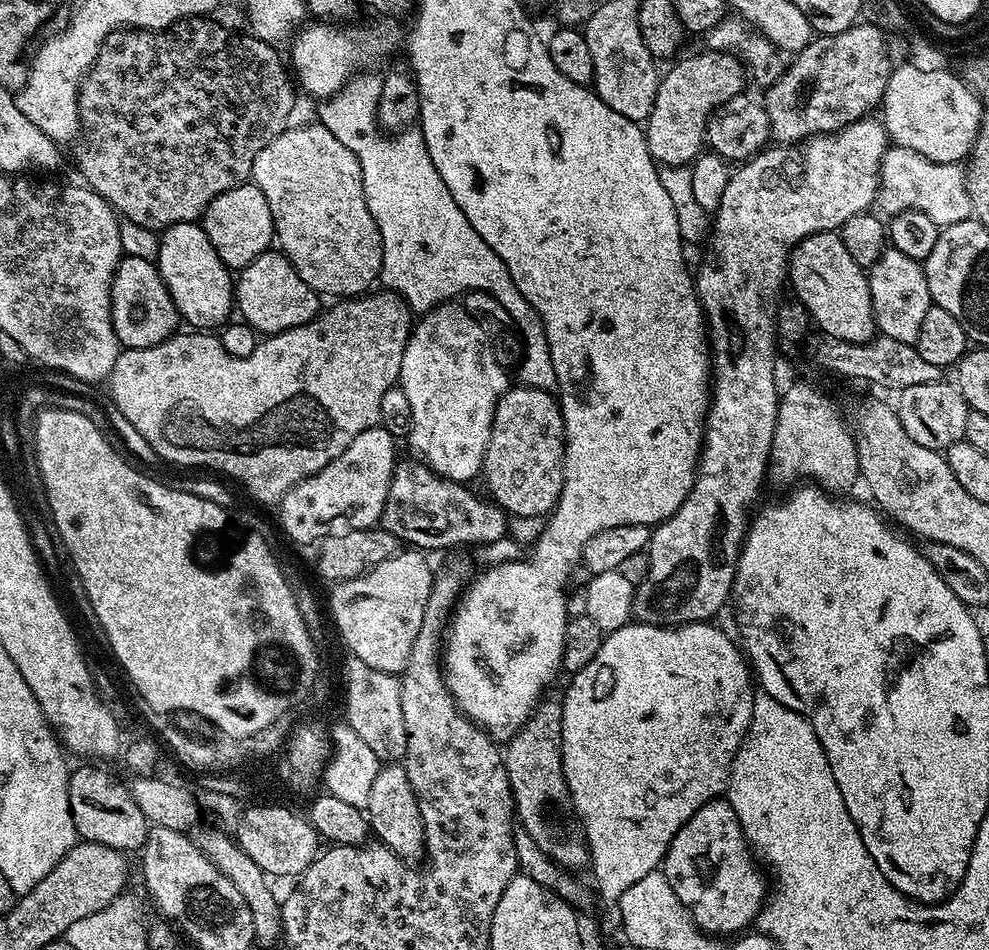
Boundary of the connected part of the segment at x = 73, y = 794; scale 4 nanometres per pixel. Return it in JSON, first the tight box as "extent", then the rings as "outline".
{"extent":[68,767,150,854],"outline":[[[73,767],[68,778],[68,797],[77,837],[89,844],[110,846],[125,854],[143,849],[150,825],[138,808],[138,802],[134,802],[131,787],[103,772],[100,769],[103,767],[88,767],[92,768]]]}

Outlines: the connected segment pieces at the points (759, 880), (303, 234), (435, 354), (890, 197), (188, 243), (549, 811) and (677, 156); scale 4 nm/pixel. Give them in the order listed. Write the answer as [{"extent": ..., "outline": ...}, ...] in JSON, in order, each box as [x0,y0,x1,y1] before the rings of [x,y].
[{"extent":[662,798,766,934],"outline":[[[717,798],[698,809],[686,826],[674,834],[664,855],[662,871],[674,894],[685,906],[690,906],[692,920],[704,932],[740,934],[751,920],[753,923],[759,917],[766,899],[765,873],[762,868],[760,873],[759,867],[739,818],[727,799]]]},{"extent":[250,122,382,298],"outline":[[[313,122],[285,128],[267,146],[258,150],[250,180],[258,190],[262,190],[262,194],[266,194],[275,243],[294,270],[298,270],[298,278],[302,278],[306,286],[324,298],[351,298],[367,293],[377,283],[382,267],[382,234],[370,214],[370,206],[366,206],[362,166],[324,124]]]},{"extent":[398,302,510,482],"outline":[[[449,302],[446,304],[439,304],[436,308],[431,308],[430,311],[423,313],[415,321],[412,333],[408,335],[408,341],[406,342],[406,350],[402,354],[402,370],[400,371],[400,378],[398,381],[398,387],[405,392],[407,401],[410,402],[410,414],[412,415],[412,426],[410,433],[410,441],[412,440],[412,448],[417,457],[423,463],[427,464],[437,476],[445,480],[459,480],[461,482],[472,482],[472,480],[481,475],[484,467],[484,455],[486,454],[486,446],[490,442],[490,430],[492,429],[492,423],[494,422],[494,410],[496,409],[496,403],[504,397],[504,393],[508,391],[510,387],[510,381],[508,376],[504,373],[502,365],[496,361],[496,352],[492,349],[492,344],[488,341],[488,336],[484,333],[484,328],[467,312],[464,308],[459,308],[459,303]]]},{"extent":[875,147,972,228],"outline":[[[889,147],[880,163],[880,189],[876,192],[875,207],[889,217],[906,210],[922,210],[941,228],[962,222],[972,216],[972,202],[966,190],[966,172],[960,164],[930,162],[914,150]]]},{"extent":[154,223,234,330],"outline":[[[199,223],[172,224],[163,229],[160,236],[160,253],[156,255],[154,263],[160,269],[160,276],[168,287],[170,298],[185,325],[196,330],[216,330],[229,323],[231,316],[228,315],[234,312],[234,276],[222,262],[222,258],[218,258],[218,250],[210,246],[210,238],[206,238]]]},{"extent":[503,699,590,870],"outline":[[[541,699],[540,703],[533,708],[532,713],[528,715],[528,721],[513,734],[512,739],[507,741],[506,747],[503,749],[504,765],[506,766],[506,774],[510,778],[510,786],[512,787],[512,802],[514,805],[514,816],[518,821],[519,827],[526,830],[526,834],[530,834],[530,838],[534,838],[534,842],[538,842],[538,850],[542,850],[542,854],[546,854],[553,862],[559,864],[565,870],[577,870],[576,868],[587,869],[590,864],[588,855],[588,839],[584,836],[584,827],[580,824],[580,818],[576,814],[576,807],[572,804],[572,795],[566,786],[566,774],[562,766],[562,710],[563,703],[559,699],[548,700]]]},{"extent":[643,51,746,165],"outline":[[[703,51],[697,56],[688,56],[685,60],[677,59],[671,65],[673,68],[661,75],[654,106],[643,125],[644,136],[648,140],[649,157],[657,165],[691,165],[705,147],[708,119],[712,117],[712,113],[730,102],[730,98],[745,91],[746,64],[739,55]]]}]

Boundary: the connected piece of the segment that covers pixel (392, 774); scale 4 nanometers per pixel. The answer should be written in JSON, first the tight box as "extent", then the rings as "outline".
{"extent":[366,762,426,862],"outline":[[[388,762],[378,770],[374,786],[370,786],[370,798],[366,809],[371,835],[379,843],[387,846],[396,856],[409,862],[423,861],[426,856],[424,846],[424,823],[420,813],[420,797],[414,794],[410,778],[403,763]]]}

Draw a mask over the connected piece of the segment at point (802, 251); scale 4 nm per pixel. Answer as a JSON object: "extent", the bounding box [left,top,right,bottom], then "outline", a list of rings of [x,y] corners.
{"extent":[787,231,877,344],"outline":[[[839,231],[819,232],[803,240],[788,259],[787,283],[796,291],[795,299],[804,305],[811,323],[817,324],[825,337],[865,344],[877,335],[867,271],[850,258]]]}

